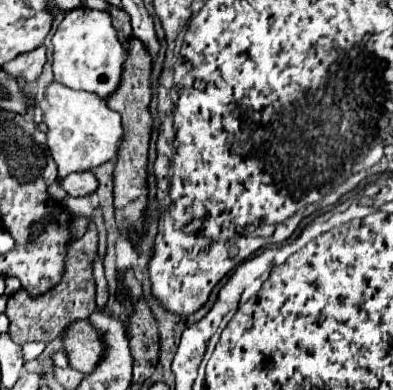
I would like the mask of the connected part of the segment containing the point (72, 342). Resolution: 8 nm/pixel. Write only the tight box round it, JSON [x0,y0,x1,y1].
[60,320,104,374]

